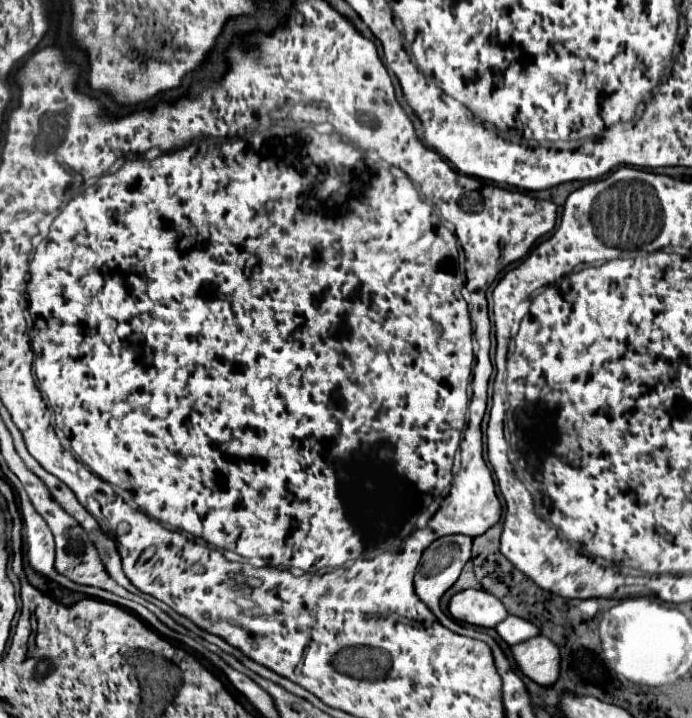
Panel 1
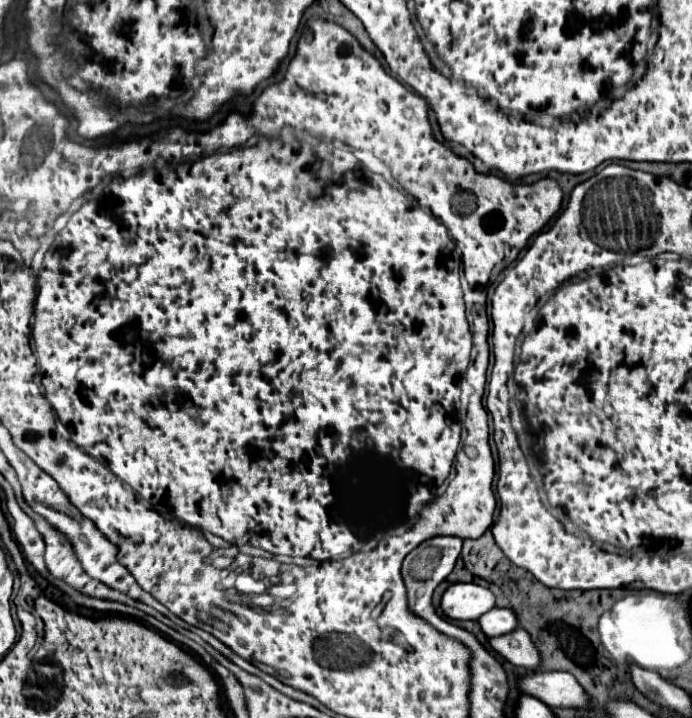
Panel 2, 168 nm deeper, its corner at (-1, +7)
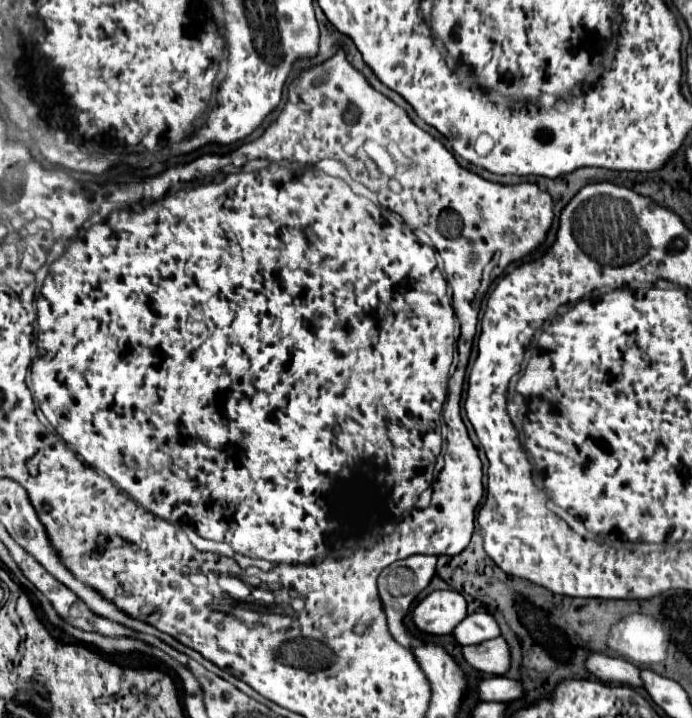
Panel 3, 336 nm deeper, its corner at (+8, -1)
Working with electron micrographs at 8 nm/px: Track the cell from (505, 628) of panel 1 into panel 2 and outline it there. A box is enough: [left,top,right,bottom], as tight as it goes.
[478,608,520,638]

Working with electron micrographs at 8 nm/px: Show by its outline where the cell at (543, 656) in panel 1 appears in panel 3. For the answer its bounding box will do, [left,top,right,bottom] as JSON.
[461,636,511,676]

